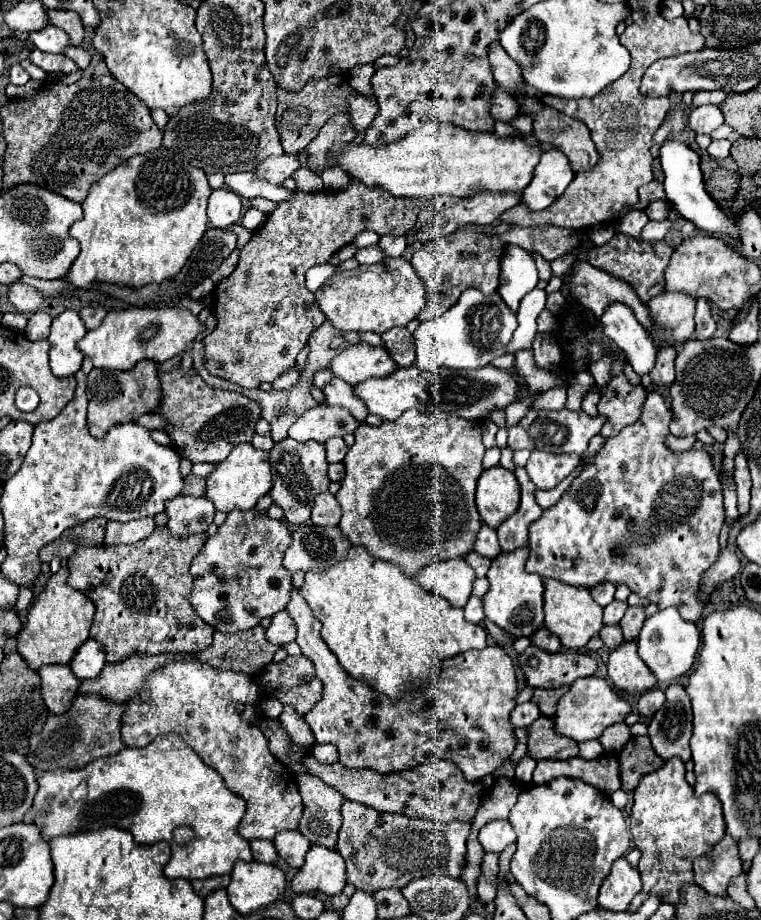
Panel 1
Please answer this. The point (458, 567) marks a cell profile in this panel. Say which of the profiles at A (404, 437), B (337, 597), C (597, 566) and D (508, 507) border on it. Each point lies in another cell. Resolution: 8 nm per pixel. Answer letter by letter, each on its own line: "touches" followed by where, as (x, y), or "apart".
A: touches (439, 561)
B: touches (437, 594)
C: apart
D: apart

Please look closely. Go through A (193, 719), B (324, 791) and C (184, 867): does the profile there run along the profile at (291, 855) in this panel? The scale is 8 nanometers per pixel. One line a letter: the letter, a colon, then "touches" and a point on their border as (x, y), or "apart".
A: touches (284, 831)
B: touches (304, 836)
C: apart

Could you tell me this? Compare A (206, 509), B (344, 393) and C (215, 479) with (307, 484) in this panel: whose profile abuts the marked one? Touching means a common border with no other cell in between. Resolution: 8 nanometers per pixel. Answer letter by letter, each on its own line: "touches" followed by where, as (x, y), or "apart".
A: apart
B: apart
C: touches (270, 471)

